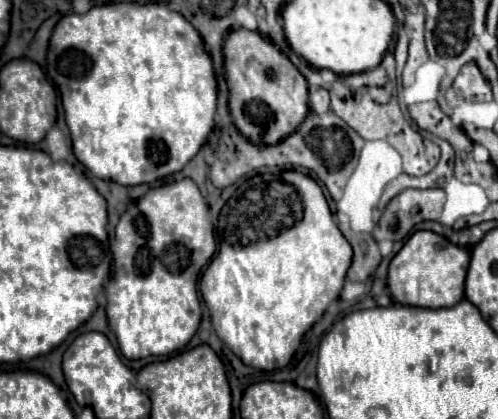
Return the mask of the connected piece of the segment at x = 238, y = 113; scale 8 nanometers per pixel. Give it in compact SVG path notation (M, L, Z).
M231 30L225 44L225 76L229 86L229 110L237 130L259 146L277 144L307 116L307 80L273 42L259 32Z

